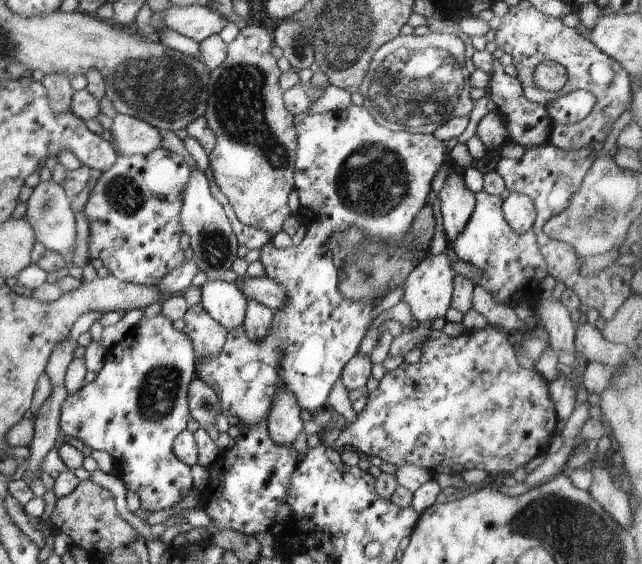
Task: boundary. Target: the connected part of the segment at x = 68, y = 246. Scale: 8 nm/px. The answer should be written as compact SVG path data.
M52 180L40 181L27 200L27 211L24 215L34 230L36 241L42 242L48 251L62 254L68 266L72 263L76 248L76 221L70 207L71 200L61 184Z

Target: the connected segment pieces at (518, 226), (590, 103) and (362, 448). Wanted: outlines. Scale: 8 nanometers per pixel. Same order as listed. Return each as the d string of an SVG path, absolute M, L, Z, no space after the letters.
M512 193L503 200L501 208L506 222L514 232L526 234L534 226L536 208L528 196Z
M585 90L569 92L546 104L546 112L562 125L573 125L583 120L594 108L596 96Z
M490 324L482 329L470 330L453 336L445 330L430 331L428 338L423 341L420 361L415 364L403 362L396 369L387 371L379 381L378 388L367 394L367 404L360 413L356 414L356 420L350 424L332 423L319 434L320 444L337 451L341 451L345 446L352 446L362 457L371 459L376 456L381 460L390 462L390 464L395 464L397 467L410 463L418 466L418 468L431 471L433 475L437 473L455 475L460 474L462 470L472 468L479 468L487 474L502 474L504 472L504 474L512 475L514 471L524 467L532 458L548 454L549 444L552 436L556 433L556 424L559 421L554 403L550 398L549 382L535 368L526 369L518 364L518 358L516 358L518 353L514 350L514 345L515 340L512 336L500 332L498 328L494 328Z

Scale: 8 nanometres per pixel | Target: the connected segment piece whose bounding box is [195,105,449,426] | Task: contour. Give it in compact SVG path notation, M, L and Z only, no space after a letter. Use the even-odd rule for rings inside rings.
M362 105L360 106L350 106L350 113L347 118L340 118L337 112L326 112L326 114L308 114L300 113L293 116L294 126L297 130L297 152L295 158L295 173L294 173L294 186L298 192L300 199L300 211L302 213L302 219L306 224L306 233L304 239L300 244L290 245L283 249L277 249L274 247L273 243L270 242L265 244L261 248L260 261L262 266L264 266L266 271L266 277L274 282L278 282L280 286L286 288L286 302L285 306L274 313L274 318L272 319L272 326L268 330L268 336L264 340L250 340L244 332L242 326L238 328L233 328L228 332L226 342L222 347L222 352L218 356L208 356L208 358L203 358L195 363L195 368L197 372L197 378L203 380L208 386L212 387L212 390L216 392L218 400L220 400L220 408L224 416L227 416L231 421L238 423L239 425L254 426L254 424L262 424L268 418L268 412L272 408L272 402L274 402L274 394L278 392L278 388L286 388L290 390L294 396L296 396L296 402L300 404L301 408L308 410L310 413L318 412L323 410L327 404L328 396L334 386L334 383L341 378L341 372L345 364L359 352L359 346L364 338L364 335L368 332L372 320L375 319L374 308L376 308L379 302L364 302L360 300L354 302L348 300L342 296L340 290L338 290L338 272L336 265L334 264L333 258L330 253L330 248L328 248L328 238L334 234L334 232L342 232L350 226L356 226L360 228L362 232L366 232L370 238L382 238L386 240L390 246L398 246L400 240L406 236L406 232L410 230L412 226L412 221L414 217L428 202L428 194L430 190L435 189L432 184L436 172L442 168L442 165L449 162L448 161L448 151L445 142L438 140L433 134L420 134L411 133L408 131L391 131L387 128L382 128L374 122L374 118L370 116L370 112L366 110Z

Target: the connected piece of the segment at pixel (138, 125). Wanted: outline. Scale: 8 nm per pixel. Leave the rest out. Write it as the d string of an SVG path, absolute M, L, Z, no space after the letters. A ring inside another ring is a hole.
M119 113L112 120L109 129L113 138L112 146L117 146L122 156L148 156L161 147L160 131L146 121Z

